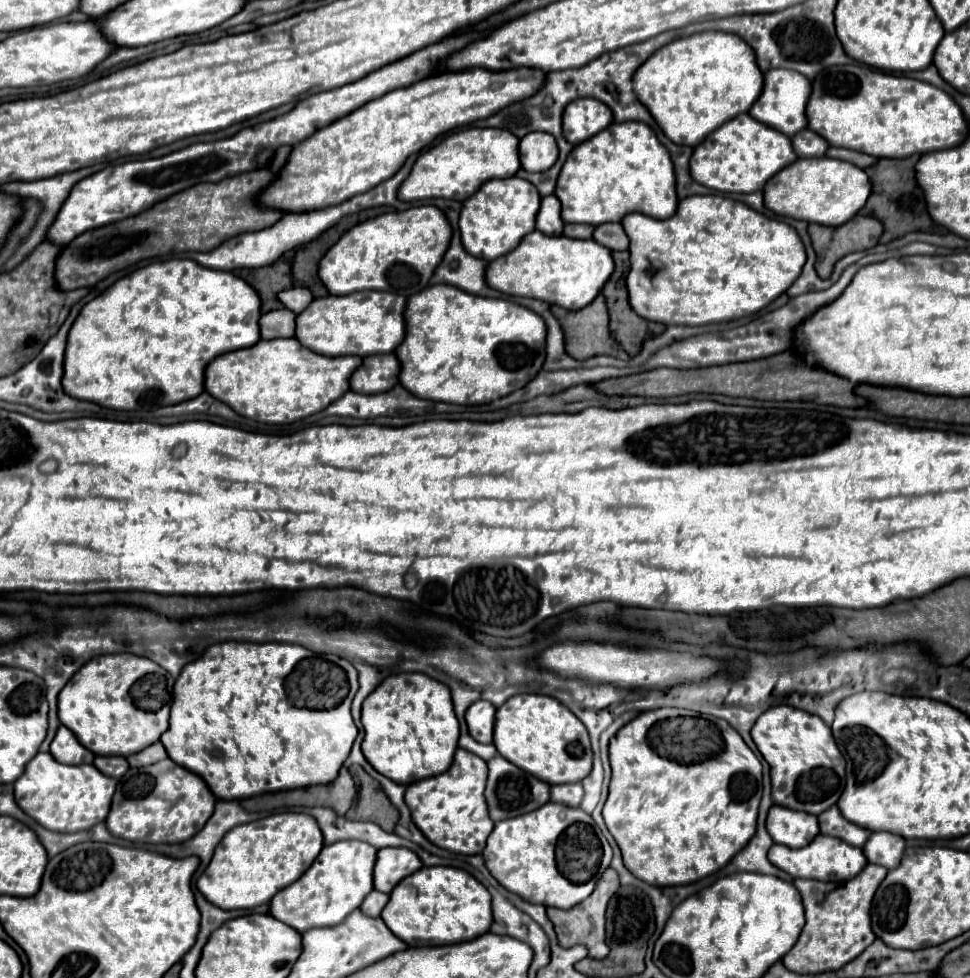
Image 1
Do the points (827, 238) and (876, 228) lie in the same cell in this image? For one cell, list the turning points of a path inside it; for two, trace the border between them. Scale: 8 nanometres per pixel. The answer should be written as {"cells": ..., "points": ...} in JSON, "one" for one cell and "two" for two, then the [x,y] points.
{"cells":"one","points":[[827,245]]}

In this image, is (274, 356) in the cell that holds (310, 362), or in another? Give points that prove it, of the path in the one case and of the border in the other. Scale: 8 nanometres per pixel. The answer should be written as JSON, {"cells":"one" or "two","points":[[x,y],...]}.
{"cells":"one","points":[[292,360]]}

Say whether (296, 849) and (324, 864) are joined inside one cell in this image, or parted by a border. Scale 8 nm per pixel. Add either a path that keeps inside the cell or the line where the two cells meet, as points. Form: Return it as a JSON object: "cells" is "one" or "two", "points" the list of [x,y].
{"cells":"two","points":[[266,906],[281,889],[285,890],[285,887],[297,881],[311,867],[324,845]]}

